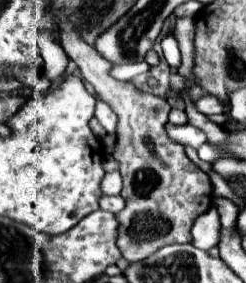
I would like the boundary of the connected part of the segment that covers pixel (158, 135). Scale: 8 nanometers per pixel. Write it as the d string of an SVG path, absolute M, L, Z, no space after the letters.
M63 23L63 49L67 53L69 59L73 59L79 65L81 77L93 85L95 93L99 95L101 101L105 101L117 115L119 115L119 123L117 123L117 145L115 151L111 153L113 159L119 163L119 173L123 177L123 191L121 197L125 197L127 205L121 213L117 213L117 219L121 223L119 227L119 239L117 245L123 253L123 257L129 263L135 261L143 261L147 259L147 255L153 255L155 251L159 251L159 247L163 245L171 245L171 243L191 243L191 227L193 221L211 209L211 193L213 193L213 185L211 179L205 171L201 171L187 155L183 145L171 141L163 129L163 125L167 123L167 115L171 111L169 103L161 97L155 97L151 93L143 93L139 89L135 89L131 83L121 83L115 81L109 71L111 71L111 63L107 63L93 47L89 47L79 33L75 33L75 27L71 23Z

